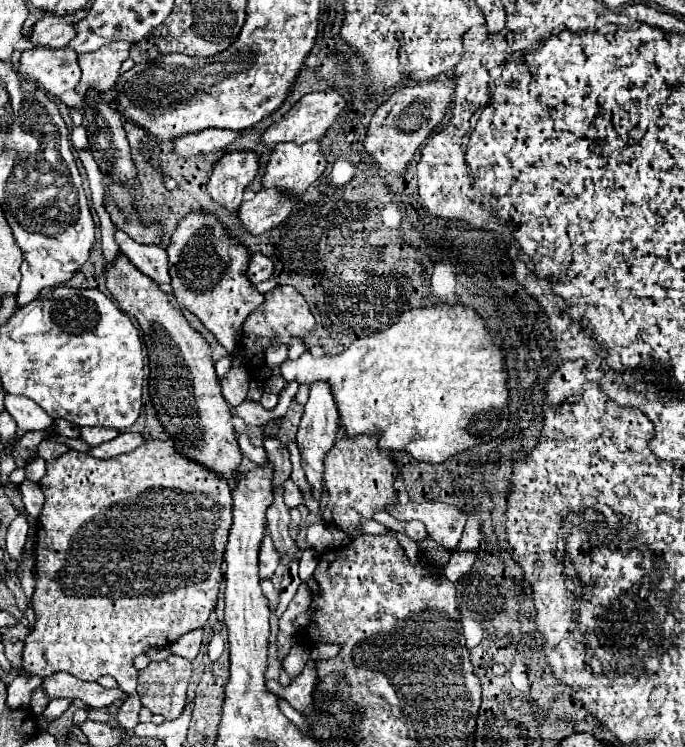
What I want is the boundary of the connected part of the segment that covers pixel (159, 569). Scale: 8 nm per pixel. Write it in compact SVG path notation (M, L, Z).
M145 441L135 451L123 453L111 459L95 459L87 453L79 451L67 451L53 463L47 463L47 475L39 481L41 491L45 495L45 505L41 509L39 521L37 521L37 535L35 535L35 575L37 585L35 593L31 597L31 607L35 611L35 625L29 631L29 637L25 639L23 647L23 673L25 675L39 675L49 677L57 671L67 671L79 679L95 681L101 675L113 675L119 683L123 683L123 691L127 693L127 699L119 707L115 719L119 721L121 729L133 731L133 727L139 723L137 715L141 709L139 695L135 691L137 687L137 669L133 667L133 657L141 655L149 645L165 647L175 643L183 633L193 631L197 627L203 627L209 619L209 613L217 605L217 593L221 587L221 563L223 553L227 545L227 535L231 527L231 509L233 509L233 497L227 481L217 477L215 473L207 471L205 467L181 457L171 441Z

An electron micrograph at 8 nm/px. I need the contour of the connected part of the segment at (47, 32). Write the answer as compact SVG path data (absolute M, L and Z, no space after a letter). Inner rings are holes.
M43 15L41 21L33 27L29 41L31 45L41 45L41 47L51 47L59 49L69 43L69 37L73 37L73 21L75 17L49 17Z

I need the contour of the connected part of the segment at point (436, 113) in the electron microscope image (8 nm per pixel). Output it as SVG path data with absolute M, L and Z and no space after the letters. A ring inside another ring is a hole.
M453 79L445 81L429 81L423 85L411 85L397 89L389 95L387 101L375 111L367 135L365 135L365 151L371 161L381 167L389 175L405 173L407 165L411 163L417 147L427 139L427 135L441 123L445 117L445 109L453 99Z

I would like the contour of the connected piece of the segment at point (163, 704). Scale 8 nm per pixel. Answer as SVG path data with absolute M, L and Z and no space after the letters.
M171 653L165 661L153 661L139 671L139 691L151 689L151 713L177 719L185 707L185 691L193 675L193 663Z

